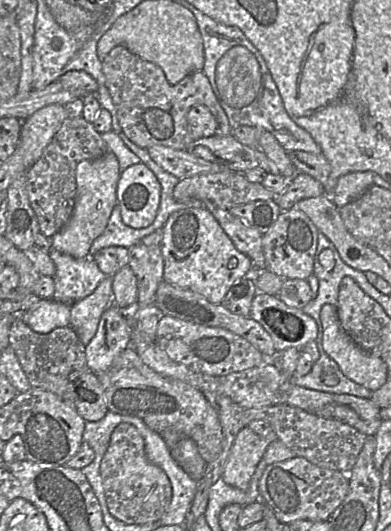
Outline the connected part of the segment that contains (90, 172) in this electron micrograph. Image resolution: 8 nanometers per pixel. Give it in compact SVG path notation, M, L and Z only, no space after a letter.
M111 151L94 160L83 160L77 165L74 210L69 221L51 237L53 249L74 258L89 255L93 242L105 230L112 210L117 205L117 186L120 176L119 161Z

